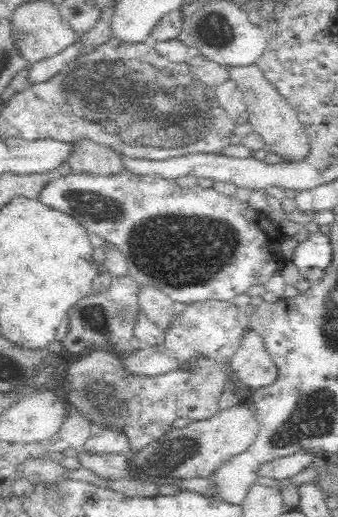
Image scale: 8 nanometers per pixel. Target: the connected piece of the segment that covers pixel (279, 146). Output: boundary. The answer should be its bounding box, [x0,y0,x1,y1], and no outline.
[229,65,310,166]

